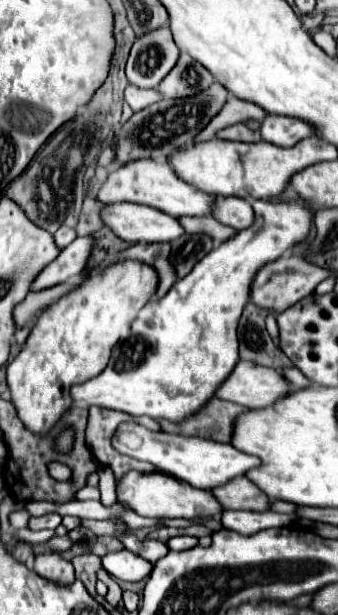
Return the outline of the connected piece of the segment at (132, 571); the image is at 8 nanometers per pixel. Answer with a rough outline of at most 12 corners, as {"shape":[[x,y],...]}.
{"shape":[[129,550],[103,556],[117,580],[139,582],[153,564]]}

